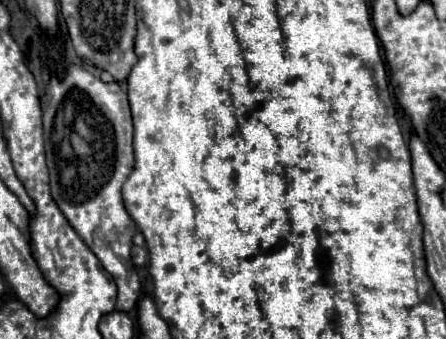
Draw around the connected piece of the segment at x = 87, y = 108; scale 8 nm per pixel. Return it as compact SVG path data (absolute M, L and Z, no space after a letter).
M67 65L61 81L51 77L45 95L41 101L43 107L43 137L47 151L47 165L51 173L51 195L63 215L69 219L73 229L81 235L81 239L89 245L89 249L99 257L103 269L115 279L117 285L117 311L131 311L139 299L139 277L131 263L131 247L133 235L137 233L135 221L125 211L121 199L121 187L131 173L133 159L133 123L127 93L119 87L119 83L103 83L99 77L83 69L81 65Z

